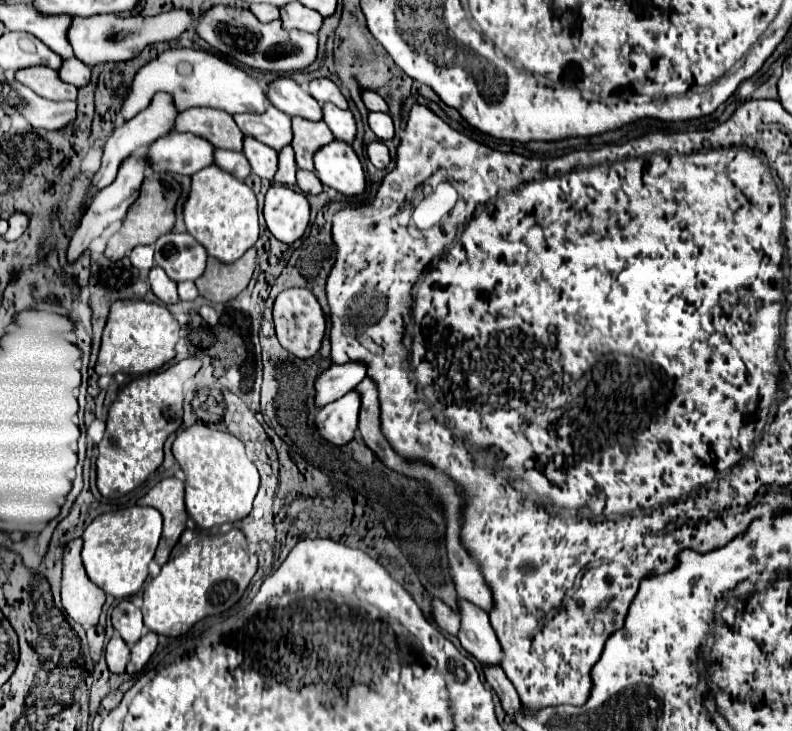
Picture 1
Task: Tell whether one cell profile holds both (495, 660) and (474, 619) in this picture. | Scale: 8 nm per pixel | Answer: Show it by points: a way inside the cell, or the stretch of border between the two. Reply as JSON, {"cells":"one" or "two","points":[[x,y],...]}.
{"cells":"one","points":[[489,640]]}

